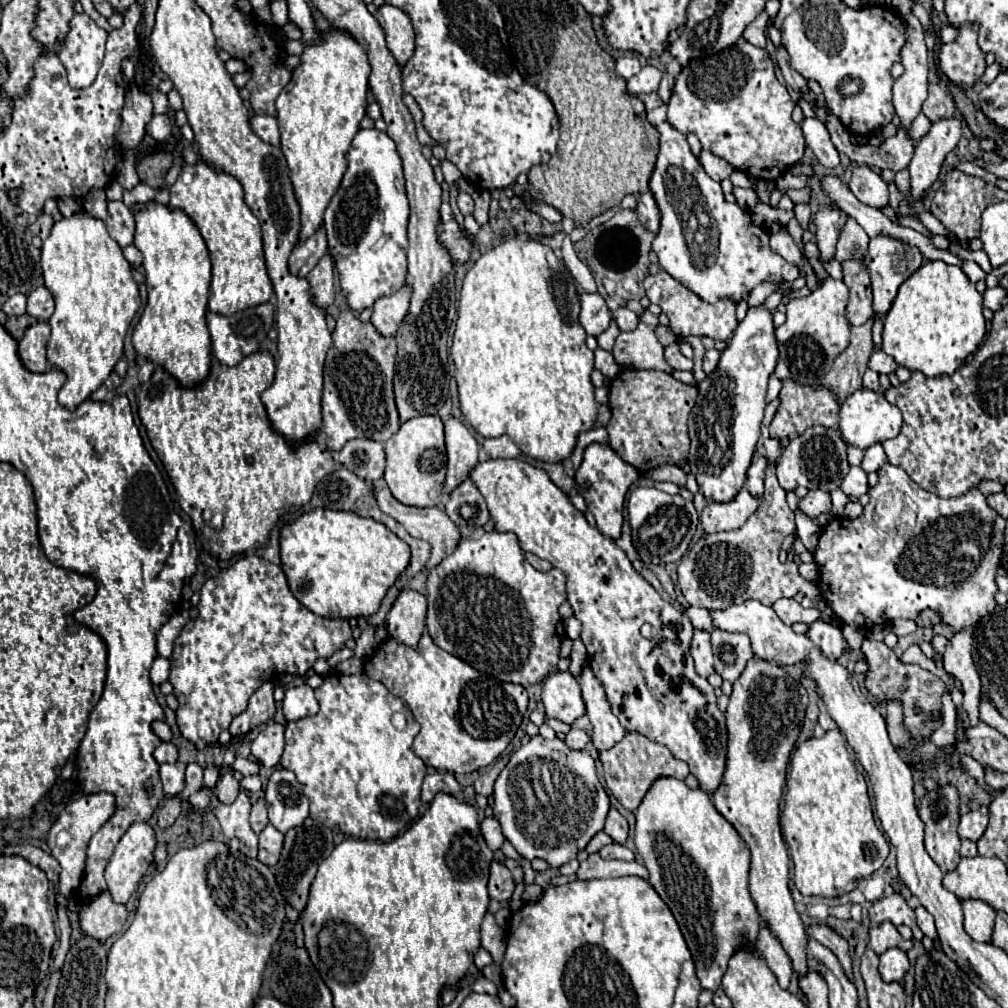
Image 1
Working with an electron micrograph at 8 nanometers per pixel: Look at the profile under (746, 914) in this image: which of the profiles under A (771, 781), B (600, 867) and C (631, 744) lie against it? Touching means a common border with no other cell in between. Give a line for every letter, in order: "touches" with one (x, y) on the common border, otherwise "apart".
A: touches (748, 850)
B: touches (646, 870)
C: touches (652, 787)

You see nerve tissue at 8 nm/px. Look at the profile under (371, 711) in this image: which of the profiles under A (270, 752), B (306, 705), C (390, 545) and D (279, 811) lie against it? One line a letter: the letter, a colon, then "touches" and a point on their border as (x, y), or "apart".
A: touches (284, 744)
B: touches (309, 715)
C: apart
D: touches (301, 787)

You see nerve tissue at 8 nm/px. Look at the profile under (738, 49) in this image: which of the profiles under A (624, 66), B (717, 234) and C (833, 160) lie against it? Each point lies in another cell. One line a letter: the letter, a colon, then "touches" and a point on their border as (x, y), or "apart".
A: apart
B: touches (676, 128)
C: touches (802, 134)

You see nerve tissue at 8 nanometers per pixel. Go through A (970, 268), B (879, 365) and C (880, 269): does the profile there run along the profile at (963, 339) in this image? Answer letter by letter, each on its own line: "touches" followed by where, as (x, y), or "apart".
A: touches (966, 275)
B: touches (891, 357)
C: touches (900, 287)

